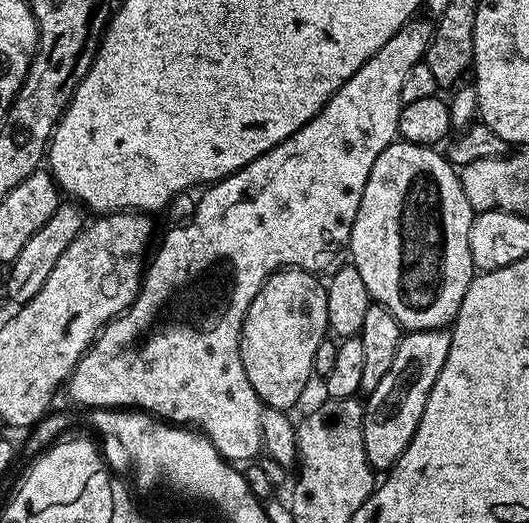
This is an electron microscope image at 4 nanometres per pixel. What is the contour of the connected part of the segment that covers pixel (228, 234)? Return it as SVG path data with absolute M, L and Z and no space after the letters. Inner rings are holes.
M412 18L401 30L397 30L397 34L393 34L393 38L389 38L389 42L385 42L385 46L381 46L381 50L377 50L373 58L369 58L359 67L357 74L353 74L353 78L349 78L337 89L326 106L308 124L301 126L301 130L297 130L292 136L285 138L285 142L273 146L273 150L261 154L253 162L234 172L232 176L214 181L208 187L211 189L200 198L191 221L188 224L179 224L164 234L155 257L152 260L150 257L146 265L137 298L117 319L110 320L88 346L86 354L75 363L75 369L67 379L65 392L68 392L77 403L84 404L87 410L142 410L164 422L176 426L190 426L206 436L211 441L211 445L223 455L224 460L232 462L251 460L258 454L260 444L267 451L266 455L276 460L282 468L291 470L296 467L299 455L295 445L296 425L293 420L291 424L290 418L287 417L290 415L286 411L268 408L257 394L257 390L249 386L249 378L245 378L245 366L241 362L239 353L239 335L243 332L243 319L253 298L257 298L261 286L274 272L288 267L301 268L304 272L312 274L327 274L344 259L345 249L351 239L351 227L361 206L361 194L365 194L365 182L369 182L369 170L373 170L373 162L377 162L382 152L389 145L396 143L399 136L399 115L404 106L401 85L405 82L405 74L409 74L409 69L426 57L427 48L431 44L432 21L419 19Z

